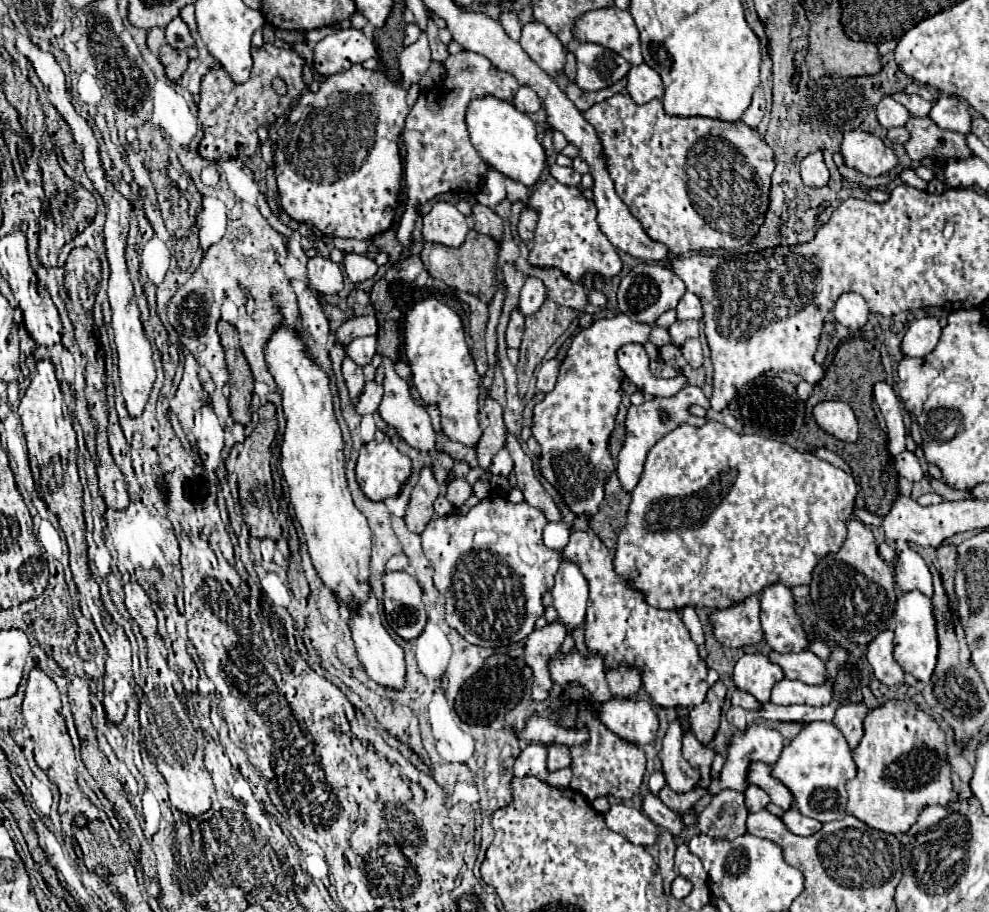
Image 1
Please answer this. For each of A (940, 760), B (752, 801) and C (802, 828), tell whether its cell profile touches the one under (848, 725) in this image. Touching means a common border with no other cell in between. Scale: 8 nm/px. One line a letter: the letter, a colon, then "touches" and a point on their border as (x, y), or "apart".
A: touches (863, 730)
B: apart
C: apart

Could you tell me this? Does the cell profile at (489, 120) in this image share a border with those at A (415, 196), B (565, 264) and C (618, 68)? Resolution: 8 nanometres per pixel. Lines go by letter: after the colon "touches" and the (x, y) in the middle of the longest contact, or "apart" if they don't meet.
A: touches (467, 125)
B: touches (540, 178)
C: apart

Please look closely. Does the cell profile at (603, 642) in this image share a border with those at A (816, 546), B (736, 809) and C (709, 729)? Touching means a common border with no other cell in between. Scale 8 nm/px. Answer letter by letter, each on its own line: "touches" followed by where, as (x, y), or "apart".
A: touches (638, 588)
B: apart
C: touches (701, 701)

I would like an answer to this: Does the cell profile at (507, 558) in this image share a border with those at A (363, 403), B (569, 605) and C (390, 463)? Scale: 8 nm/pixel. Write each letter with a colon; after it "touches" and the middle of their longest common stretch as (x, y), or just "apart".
A: apart
B: touches (556, 574)
C: apart

